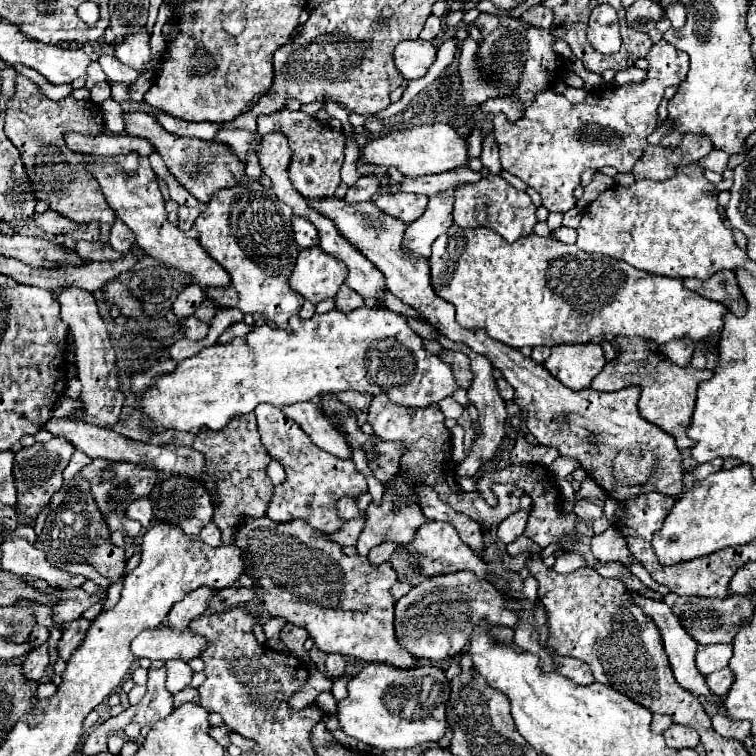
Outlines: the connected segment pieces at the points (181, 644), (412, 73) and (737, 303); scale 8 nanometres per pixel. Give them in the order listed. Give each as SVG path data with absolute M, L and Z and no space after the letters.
M157 627L139 633L133 639L131 649L135 657L161 659L161 661L169 659L191 661L195 657L201 657L201 653L207 649L207 639L191 629L173 631L169 627Z
M421 39L401 41L393 57L395 57L393 59L395 67L399 69L403 79L413 81L413 79L421 79L429 71L429 67L435 63L437 49L433 47L431 41L421 41Z
M717 271L711 279L701 281L701 279L683 279L685 287L707 297L713 301L719 301L727 305L727 309L735 315L743 315L747 311L747 301L735 281L733 271Z

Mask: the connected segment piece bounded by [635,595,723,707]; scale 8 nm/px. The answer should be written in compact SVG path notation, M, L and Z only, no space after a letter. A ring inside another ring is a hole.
M635 595L635 601L641 609L645 609L645 613L657 623L659 631L661 631L661 637L663 637L663 645L665 645L665 651L667 651L667 657L669 657L669 663L671 663L671 669L673 669L673 675L677 679L679 685L683 685L687 691L691 693L697 693L697 695L705 695L709 701L713 701L717 707L723 707L723 701L721 697L717 697L715 693L711 693L711 689L707 687L707 681L705 681L705 675L699 673L699 669L695 667L695 641L693 637L681 627L679 623L679 617L671 611L669 605L665 603L659 603L659 601L653 601L653 599L647 599L645 595Z

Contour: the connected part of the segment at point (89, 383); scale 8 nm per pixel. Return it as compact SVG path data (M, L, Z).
M63 287L63 293L59 297L61 305L61 317L67 321L71 335L75 337L75 365L79 371L79 381L83 385L81 399L85 403L83 421L89 421L91 425L109 427L119 421L121 407L125 403L125 393L121 391L117 367L115 367L115 351L111 343L111 335L107 331L105 321L101 319L97 311L97 303L89 291L77 289L77 287Z

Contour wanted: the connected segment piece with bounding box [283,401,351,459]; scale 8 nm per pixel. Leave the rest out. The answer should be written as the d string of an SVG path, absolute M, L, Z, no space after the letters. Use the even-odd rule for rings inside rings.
M303 401L297 405L289 405L283 407L285 415L291 417L293 421L299 423L299 427L311 437L311 441L321 447L323 451L341 457L341 459L349 459L351 457L351 449L345 441L345 437L333 429L333 425L329 421L325 421L325 417L321 415L321 411L317 409L315 401Z

